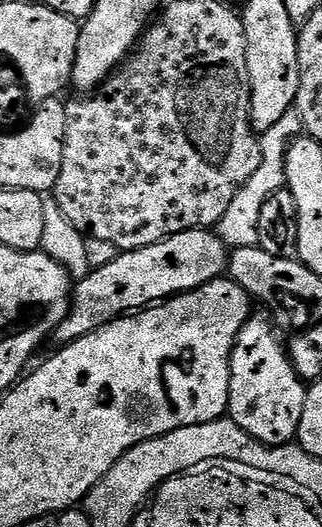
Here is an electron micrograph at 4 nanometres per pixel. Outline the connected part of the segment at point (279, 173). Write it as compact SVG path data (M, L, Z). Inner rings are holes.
M296 111L283 114L271 130L260 133L261 161L259 170L247 178L247 182L237 191L235 198L231 198L231 206L227 206L227 214L215 226L215 231L221 237L225 247L232 250L234 248L256 248L259 245L259 214L263 210L263 205L267 203L267 198L271 194L278 192L280 188L286 187L285 182L285 159L290 144L302 135L301 118Z

